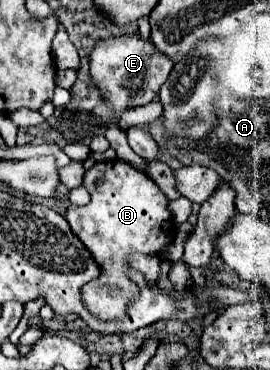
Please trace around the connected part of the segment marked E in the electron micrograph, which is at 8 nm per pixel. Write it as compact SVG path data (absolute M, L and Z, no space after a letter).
M140 34L100 40L90 54L90 76L94 84L108 96L108 102L116 112L152 102L160 86L166 82L172 66L174 64L162 56L150 40L142 40Z

